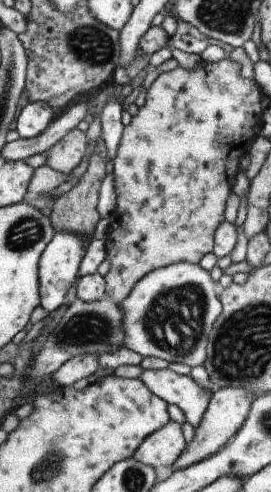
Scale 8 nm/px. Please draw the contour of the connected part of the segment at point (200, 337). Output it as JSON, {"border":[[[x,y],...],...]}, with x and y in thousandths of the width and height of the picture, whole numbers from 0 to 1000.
{"border":[[[653,533],[546,551],[494,575],[476,596],[432,618],[450,632],[443,657],[450,691],[439,707],[494,713],[524,728],[550,722],[701,746],[745,742],[760,724],[760,689],[775,665],[815,632],[801,591],[801,575],[727,537]]]}

